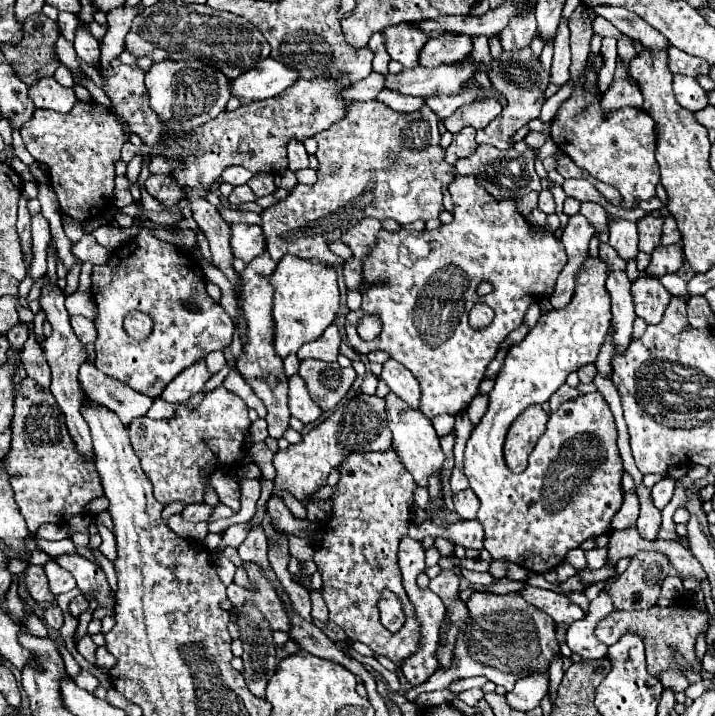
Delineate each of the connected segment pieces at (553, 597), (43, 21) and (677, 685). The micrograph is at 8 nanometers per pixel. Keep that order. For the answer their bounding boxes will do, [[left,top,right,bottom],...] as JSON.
[[518,585,584,625],[2,13,58,87],[658,671,690,693]]

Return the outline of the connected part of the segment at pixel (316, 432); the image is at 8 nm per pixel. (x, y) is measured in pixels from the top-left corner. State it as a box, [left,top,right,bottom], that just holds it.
[274,395,392,501]

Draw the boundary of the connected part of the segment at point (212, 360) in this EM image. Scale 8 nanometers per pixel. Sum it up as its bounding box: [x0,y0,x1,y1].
[206,351,226,373]

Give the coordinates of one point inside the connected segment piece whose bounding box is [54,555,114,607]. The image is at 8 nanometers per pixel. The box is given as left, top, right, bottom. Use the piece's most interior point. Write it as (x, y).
(91, 579)

